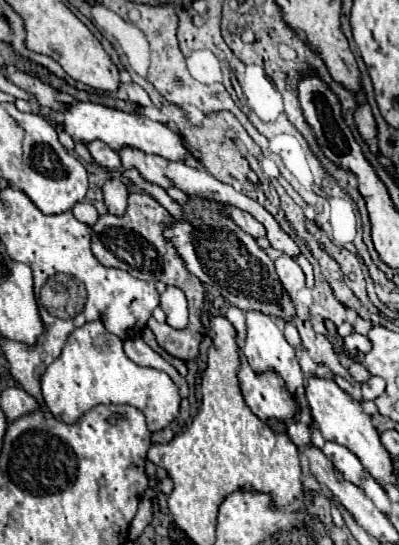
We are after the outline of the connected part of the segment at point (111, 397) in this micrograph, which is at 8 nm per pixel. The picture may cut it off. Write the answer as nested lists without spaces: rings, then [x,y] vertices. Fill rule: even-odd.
[[[98,320],[86,322],[68,336],[62,354],[42,374],[40,390],[48,410],[66,424],[78,422],[98,404],[130,404],[146,414],[150,432],[158,432],[178,416],[180,408],[180,394],[172,378],[154,368],[134,364],[124,354],[122,340],[106,332]]]

